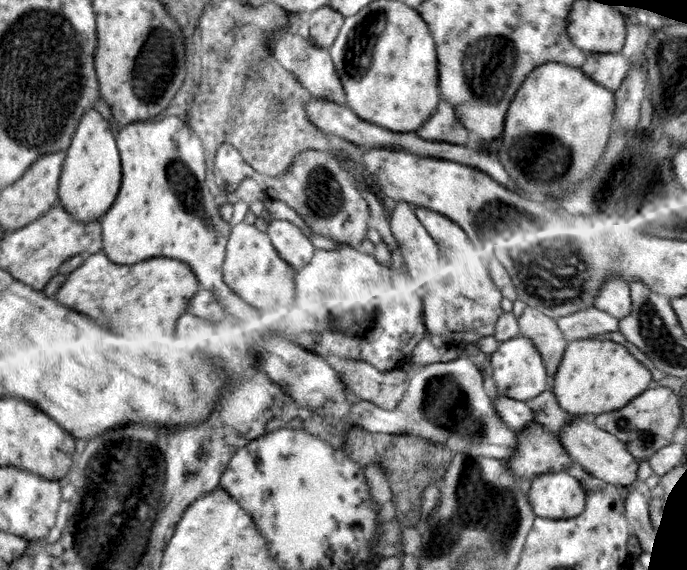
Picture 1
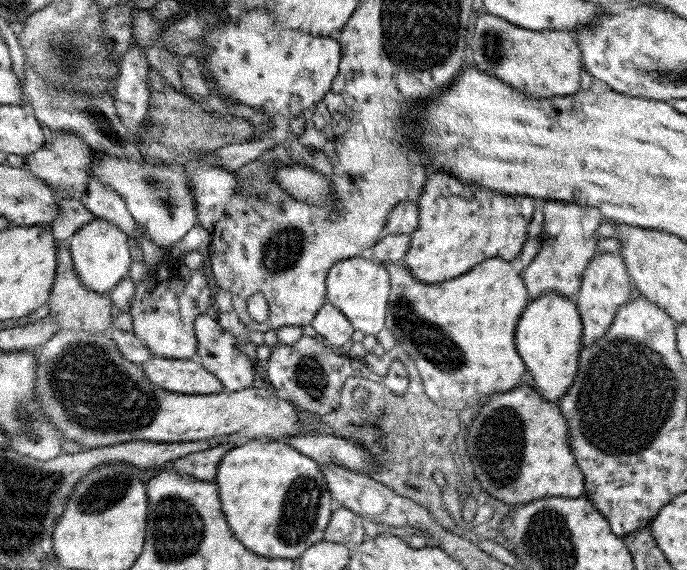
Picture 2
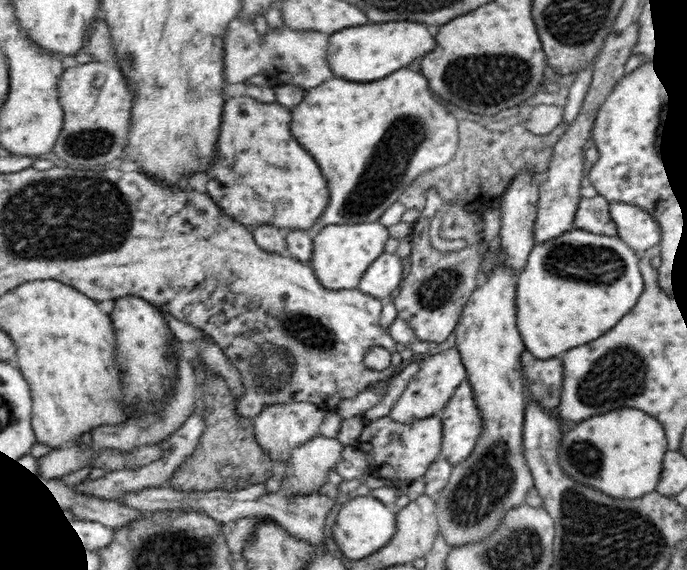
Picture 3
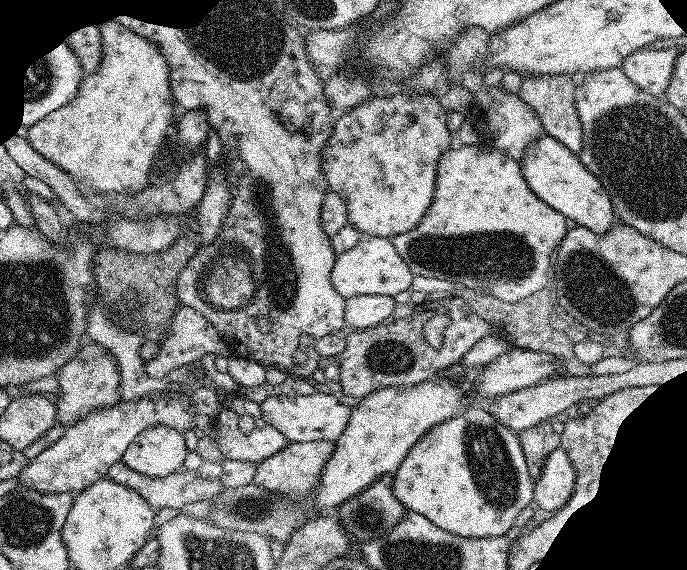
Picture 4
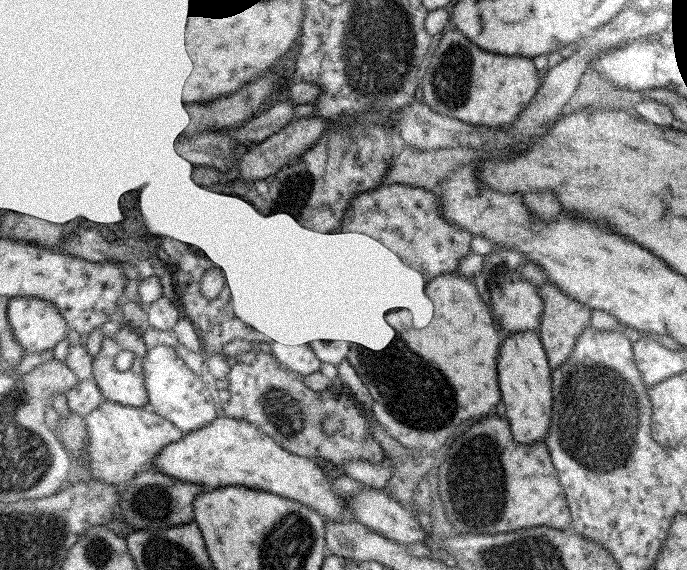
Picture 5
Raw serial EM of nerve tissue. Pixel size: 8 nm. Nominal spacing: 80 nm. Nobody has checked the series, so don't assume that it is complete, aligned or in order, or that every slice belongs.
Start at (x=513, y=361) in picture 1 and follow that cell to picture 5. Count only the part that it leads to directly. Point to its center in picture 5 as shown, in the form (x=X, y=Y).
(x=38, y=326)

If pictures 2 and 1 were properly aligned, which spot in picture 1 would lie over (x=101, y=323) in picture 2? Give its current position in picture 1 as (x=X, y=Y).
(x=529, y=311)

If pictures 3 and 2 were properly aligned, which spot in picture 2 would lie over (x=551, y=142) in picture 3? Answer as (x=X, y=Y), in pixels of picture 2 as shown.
(x=427, y=507)

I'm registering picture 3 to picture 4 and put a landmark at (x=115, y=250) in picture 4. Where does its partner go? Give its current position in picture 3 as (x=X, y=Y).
(x=181, y=454)

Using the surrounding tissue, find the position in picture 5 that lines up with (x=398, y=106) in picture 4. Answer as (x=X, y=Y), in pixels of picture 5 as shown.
(x=449, y=212)

